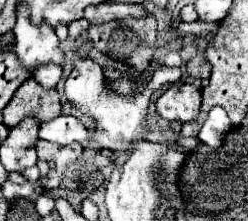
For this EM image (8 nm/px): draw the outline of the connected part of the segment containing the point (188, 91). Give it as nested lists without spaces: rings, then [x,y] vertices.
[[[186,82],[170,84],[156,100],[156,112],[170,122],[188,122],[198,116],[202,94],[196,86]]]

